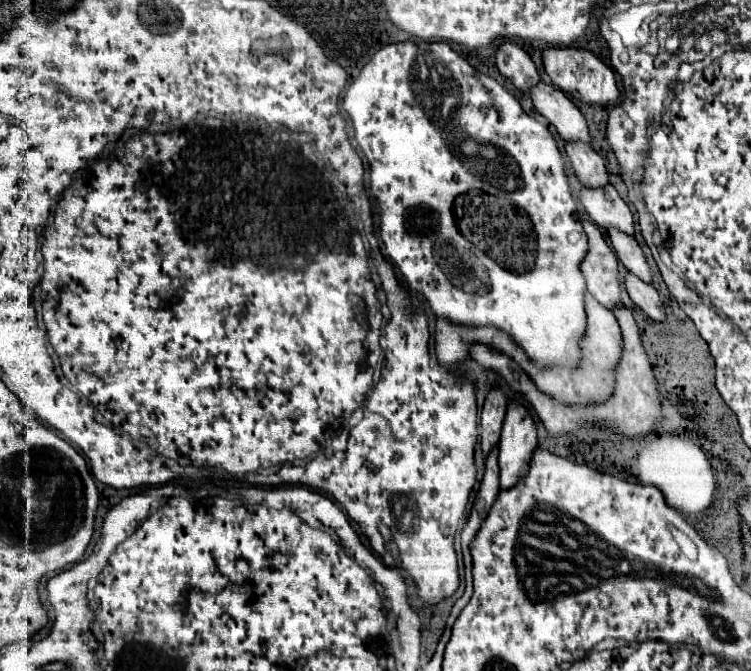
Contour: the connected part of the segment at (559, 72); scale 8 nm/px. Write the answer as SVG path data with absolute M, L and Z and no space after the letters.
M545 47L543 49L543 69L551 77L553 85L571 97L585 103L615 103L619 99L619 89L615 83L615 73L591 51L581 47Z

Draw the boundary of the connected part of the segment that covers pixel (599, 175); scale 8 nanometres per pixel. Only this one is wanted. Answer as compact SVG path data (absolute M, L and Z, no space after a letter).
M565 143L565 153L577 179L585 187L605 187L609 183L605 163L589 143Z

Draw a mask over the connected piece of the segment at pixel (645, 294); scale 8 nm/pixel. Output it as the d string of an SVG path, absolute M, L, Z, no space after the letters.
M627 271L627 275L625 275L623 283L625 283L625 289L627 289L631 301L633 301L637 307L641 307L651 319L655 319L655 321L659 321L659 323L665 321L665 309L663 309L661 297L659 297L657 289L655 289L651 283L641 281L639 277L635 277L635 275L629 273L629 271Z

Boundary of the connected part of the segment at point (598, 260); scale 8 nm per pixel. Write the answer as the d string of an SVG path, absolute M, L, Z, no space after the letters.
M581 219L583 231L589 239L589 251L581 261L581 271L587 283L587 291L607 309L619 303L619 277L617 277L617 257L607 245L599 227L593 221Z

